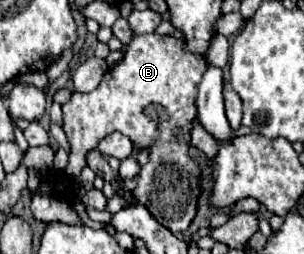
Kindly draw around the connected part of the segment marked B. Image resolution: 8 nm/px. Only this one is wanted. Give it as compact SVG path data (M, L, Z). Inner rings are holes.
M148 33L148 35L138 35L126 45L126 55L120 63L116 63L108 75L104 75L102 83L98 85L96 91L92 93L72 93L72 99L66 105L52 103L50 109L50 119L52 123L62 125L62 111L64 111L64 131L70 141L72 153L70 153L70 163L66 167L66 173L70 177L78 177L78 169L86 167L86 153L90 149L96 149L100 139L110 135L112 131L122 131L140 151L148 149L150 161L140 169L138 173L138 187L132 191L134 199L146 209L150 209L150 215L170 229L174 235L184 233L192 219L196 217L198 209L198 199L200 199L200 165L190 157L190 131L192 123L196 119L196 93L198 93L198 83L202 79L202 73L208 69L206 57L196 55L186 51L186 45L170 35L158 35L158 33Z

